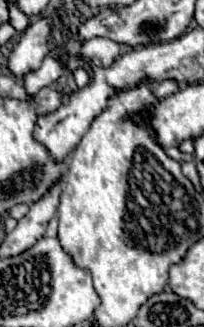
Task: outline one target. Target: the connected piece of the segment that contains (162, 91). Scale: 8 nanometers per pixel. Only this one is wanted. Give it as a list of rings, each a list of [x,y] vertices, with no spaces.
[[[162,80],[156,86],[156,96],[158,98],[166,98],[166,96],[172,96],[176,90],[178,90],[178,84],[174,80]]]

